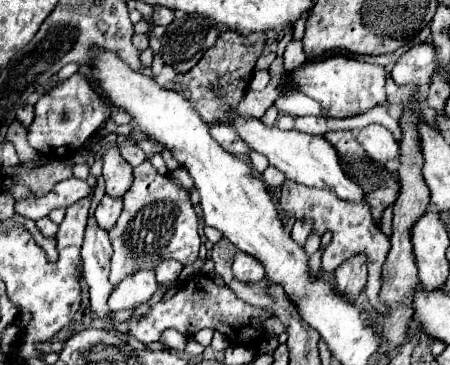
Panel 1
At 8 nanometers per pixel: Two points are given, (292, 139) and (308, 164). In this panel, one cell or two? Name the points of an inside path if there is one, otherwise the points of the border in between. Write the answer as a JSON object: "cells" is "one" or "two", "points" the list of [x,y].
{"cells":"one","points":[[304,151]]}

